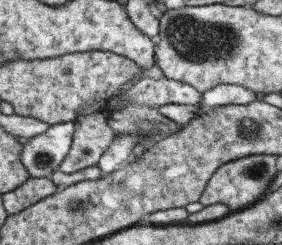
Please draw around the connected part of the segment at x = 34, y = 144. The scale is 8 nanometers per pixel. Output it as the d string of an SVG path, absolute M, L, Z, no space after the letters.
M74 122L49 125L45 132L22 144L19 160L30 178L49 178L52 171L59 170L71 146L74 126Z

